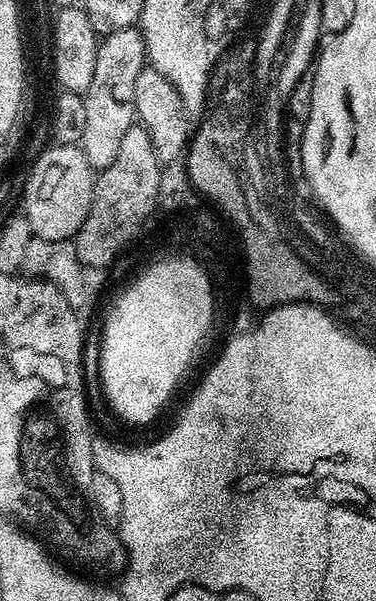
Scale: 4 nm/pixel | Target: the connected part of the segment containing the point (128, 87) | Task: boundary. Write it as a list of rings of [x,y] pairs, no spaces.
[[[138,28],[115,29],[100,40],[93,79],[82,93],[85,103],[85,135],[81,148],[92,169],[104,169],[113,163],[113,159],[117,159],[121,138],[131,125],[136,124],[133,83],[147,64],[147,47]]]

